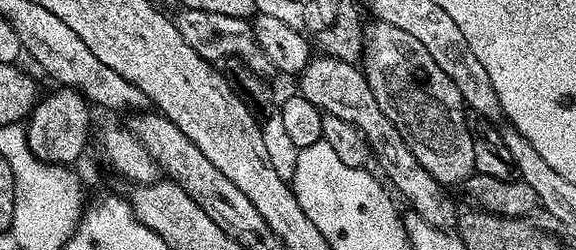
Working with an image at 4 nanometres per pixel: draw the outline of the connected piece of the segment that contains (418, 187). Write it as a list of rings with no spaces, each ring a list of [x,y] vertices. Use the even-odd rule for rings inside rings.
[[[328,56],[320,57],[310,57],[309,63],[302,68],[299,75],[301,95],[311,100],[311,104],[319,107],[322,114],[339,116],[339,120],[347,120],[347,124],[355,124],[355,128],[359,128],[359,132],[367,140],[375,162],[381,165],[380,173],[384,181],[405,197],[405,202],[409,205],[408,209],[412,213],[423,216],[427,224],[440,230],[452,231],[457,224],[458,206],[456,207],[445,195],[446,187],[437,182],[435,176],[431,176],[427,168],[419,164],[419,160],[415,160],[415,152],[407,148],[403,136],[399,136],[399,128],[391,124],[387,116],[383,116],[383,108],[379,108],[379,100],[375,100],[375,92],[371,92],[371,84],[367,84],[364,69],[352,62],[335,60]]]

